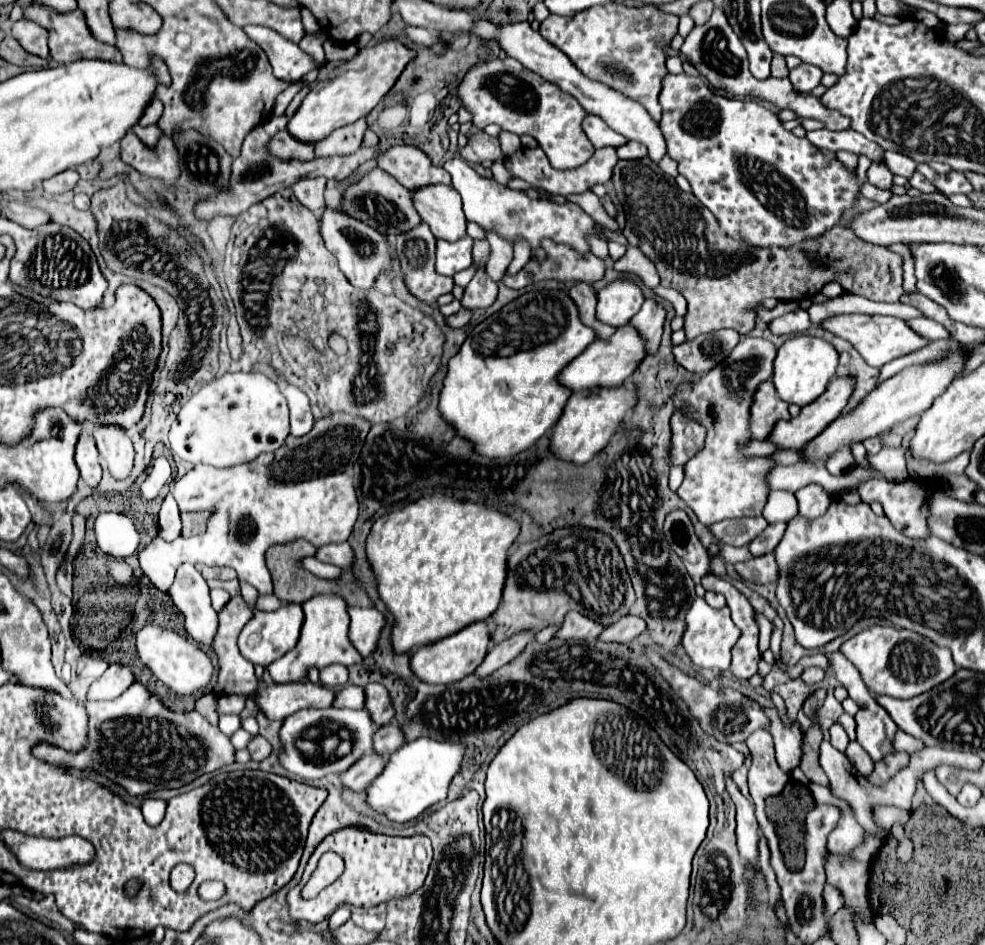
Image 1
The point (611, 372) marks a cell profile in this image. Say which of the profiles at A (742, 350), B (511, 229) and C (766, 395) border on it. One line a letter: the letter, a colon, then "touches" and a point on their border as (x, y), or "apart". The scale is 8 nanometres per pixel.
A: apart
B: apart
C: apart

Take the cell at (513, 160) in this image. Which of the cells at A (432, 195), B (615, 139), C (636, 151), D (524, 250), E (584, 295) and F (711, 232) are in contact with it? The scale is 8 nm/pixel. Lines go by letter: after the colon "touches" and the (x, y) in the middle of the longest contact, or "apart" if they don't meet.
A: apart
B: touches (606, 146)
C: touches (617, 154)
D: apart
E: apart
F: touches (612, 169)

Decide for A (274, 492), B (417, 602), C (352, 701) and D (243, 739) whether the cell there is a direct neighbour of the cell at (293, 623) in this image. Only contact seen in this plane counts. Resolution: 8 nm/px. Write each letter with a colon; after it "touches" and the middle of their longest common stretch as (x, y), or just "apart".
A: touches (251, 585)
B: apart
C: apart
D: apart

